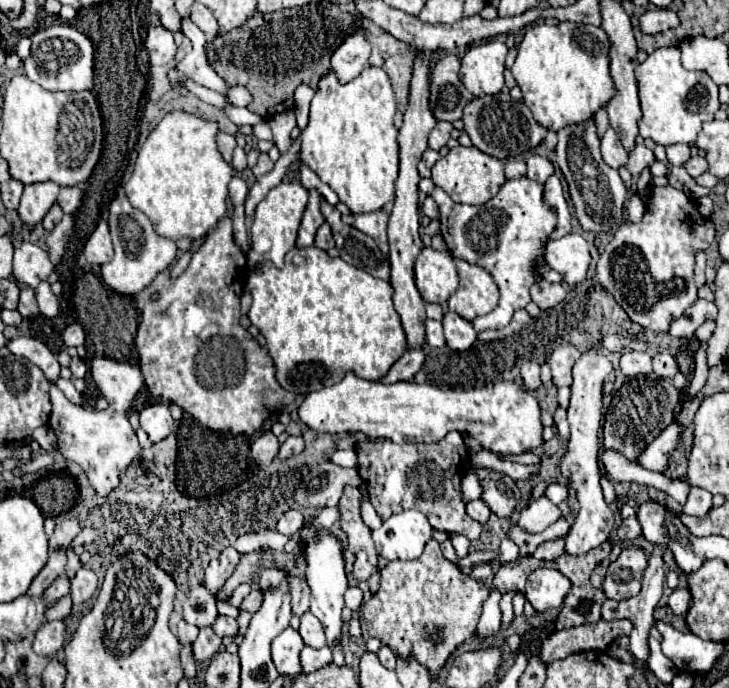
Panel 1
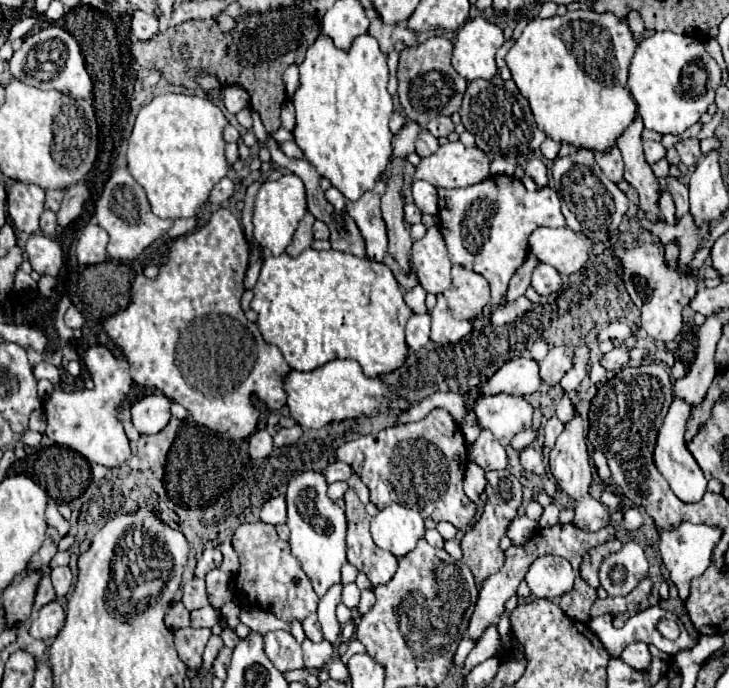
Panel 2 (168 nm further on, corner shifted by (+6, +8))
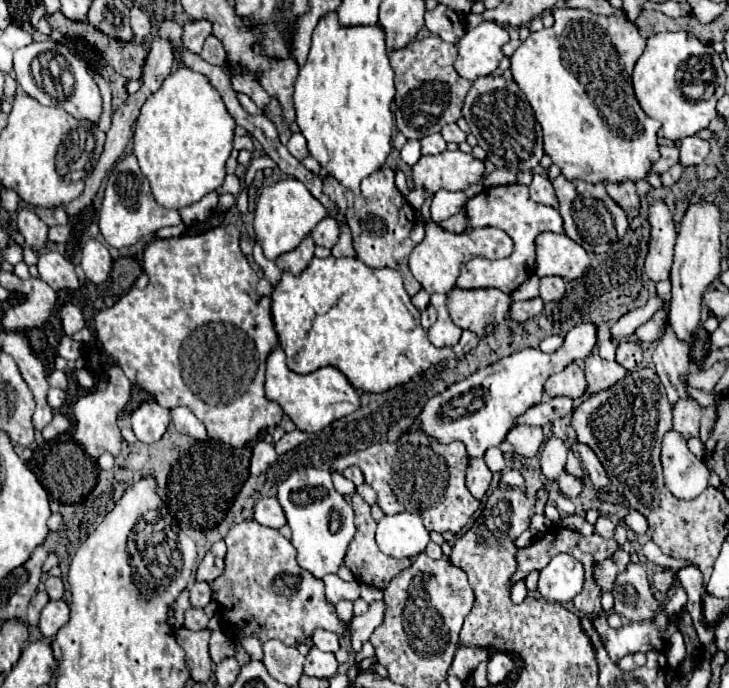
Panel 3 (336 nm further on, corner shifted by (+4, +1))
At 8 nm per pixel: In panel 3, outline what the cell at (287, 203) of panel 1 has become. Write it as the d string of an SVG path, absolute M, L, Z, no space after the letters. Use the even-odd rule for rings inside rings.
M284 179L278 181L272 187L260 189L258 201L256 201L256 213L254 213L254 233L256 241L262 245L262 251L268 259L276 259L282 253L288 253L300 245L300 241L312 233L312 229L326 217L324 205L312 197L312 193L306 189L304 183L296 179Z

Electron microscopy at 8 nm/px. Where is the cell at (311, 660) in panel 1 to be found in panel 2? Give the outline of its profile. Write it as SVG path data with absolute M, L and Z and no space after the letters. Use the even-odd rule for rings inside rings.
M304 640L302 650L304 650L304 666L308 670L324 668L330 662L330 658L334 656L334 648L326 640L322 640L318 644L310 642L310 640Z

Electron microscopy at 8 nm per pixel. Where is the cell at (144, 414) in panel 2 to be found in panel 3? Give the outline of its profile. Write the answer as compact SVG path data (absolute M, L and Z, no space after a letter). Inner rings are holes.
M156 401L142 403L132 413L132 431L144 443L160 441L160 437L166 433L168 423L170 423L170 411L160 407Z

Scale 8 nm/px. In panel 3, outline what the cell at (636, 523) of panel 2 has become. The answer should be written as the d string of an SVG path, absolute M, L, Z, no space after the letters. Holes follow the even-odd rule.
M630 511L626 517L624 517L624 523L634 531L634 533L646 533L648 531L648 523L646 523L646 517L638 511Z

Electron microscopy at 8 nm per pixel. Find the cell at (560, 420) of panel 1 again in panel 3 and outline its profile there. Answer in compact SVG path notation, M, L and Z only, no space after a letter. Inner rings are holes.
M550 437L544 443L542 455L540 455L540 469L548 481L556 481L560 477L560 473L564 471L566 453L568 453L568 447L564 445L564 441L560 441L556 437Z

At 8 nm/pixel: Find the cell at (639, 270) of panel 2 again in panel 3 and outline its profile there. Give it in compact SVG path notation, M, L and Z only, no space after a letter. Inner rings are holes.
M666 325L652 361L662 385L666 387L666 395L672 405L678 399L690 399L688 387L684 383L684 375L688 373L688 365L690 365L688 353L690 353L688 343L680 341L670 329L670 325Z

